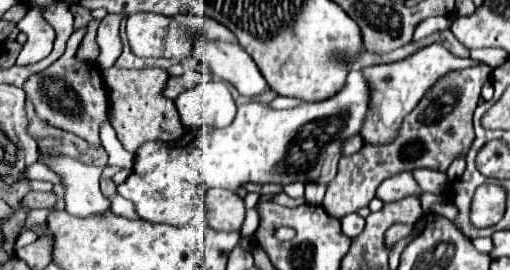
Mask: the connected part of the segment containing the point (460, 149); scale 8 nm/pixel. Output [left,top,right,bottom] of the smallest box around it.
[322,65,492,219]

